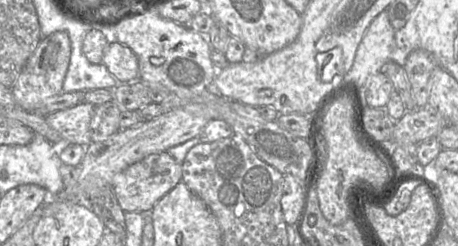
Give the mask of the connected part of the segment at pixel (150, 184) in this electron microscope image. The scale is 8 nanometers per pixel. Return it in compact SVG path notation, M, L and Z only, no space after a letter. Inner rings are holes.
M167 151L152 154L118 173L112 188L124 212L150 213L155 204L182 181L182 164L177 163Z

